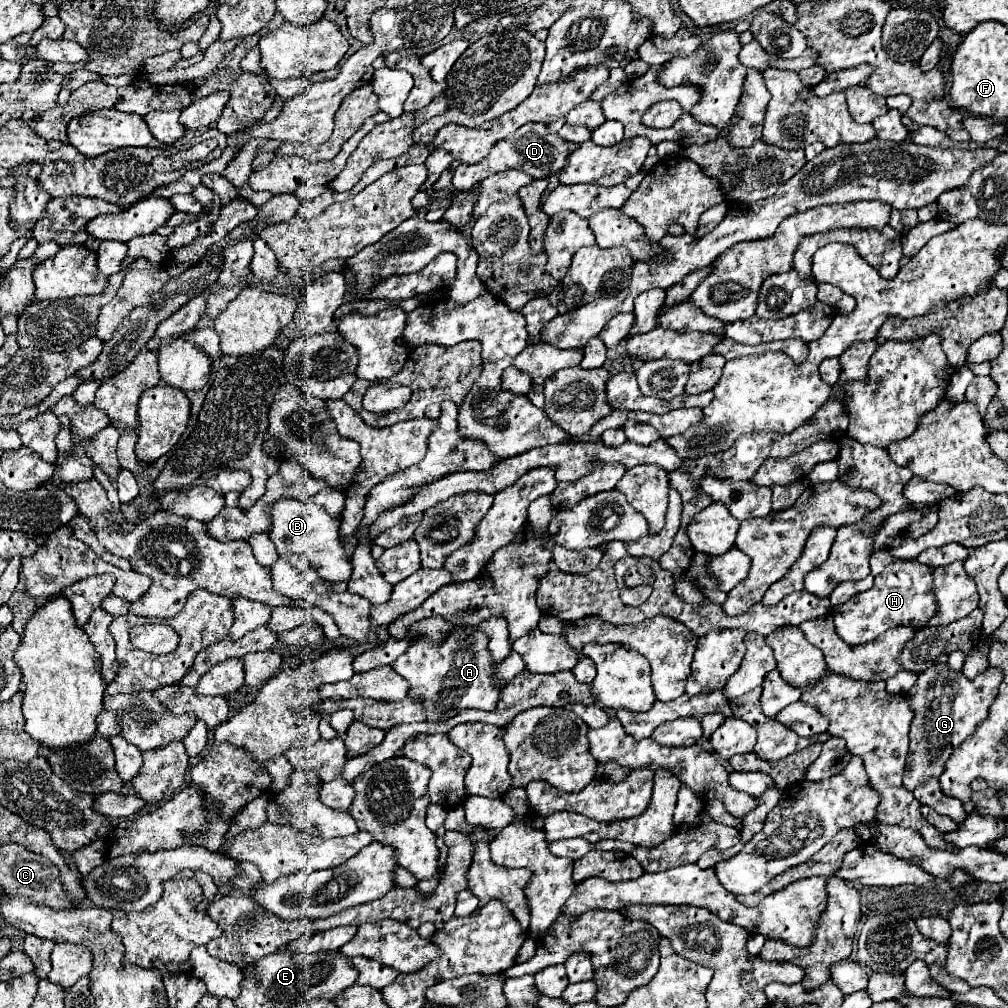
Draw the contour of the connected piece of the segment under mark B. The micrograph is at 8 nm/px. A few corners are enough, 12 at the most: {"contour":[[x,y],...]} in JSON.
{"contour":[[316,503],[272,505],[278,555],[304,555],[326,581],[348,581],[340,519]]}

